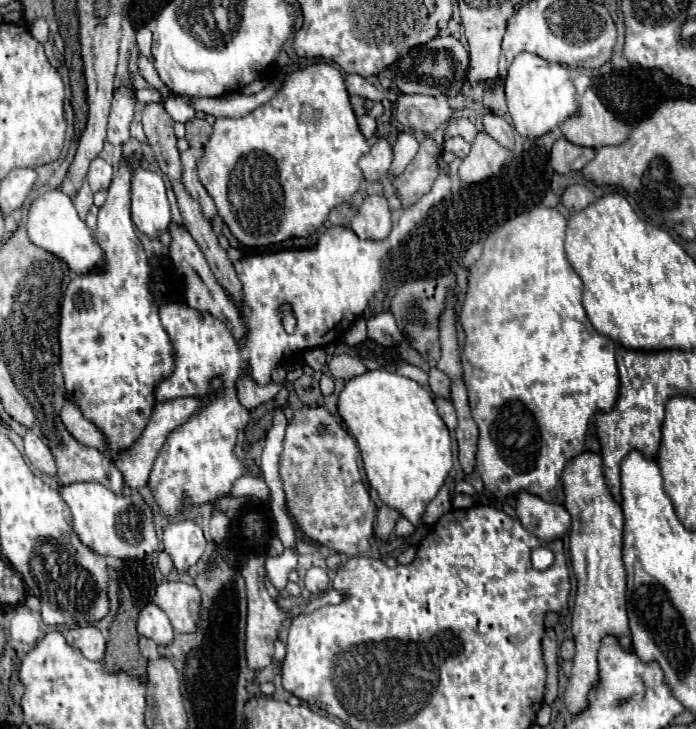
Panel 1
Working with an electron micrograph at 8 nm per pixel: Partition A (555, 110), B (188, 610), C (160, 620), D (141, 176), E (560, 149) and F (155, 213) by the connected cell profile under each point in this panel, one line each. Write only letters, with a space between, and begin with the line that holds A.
A
B
C
D F
E

